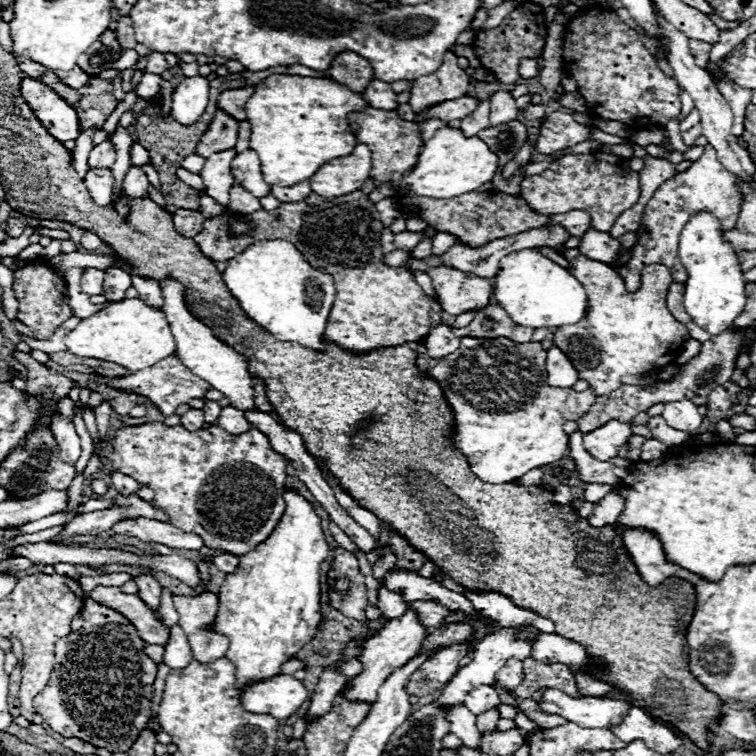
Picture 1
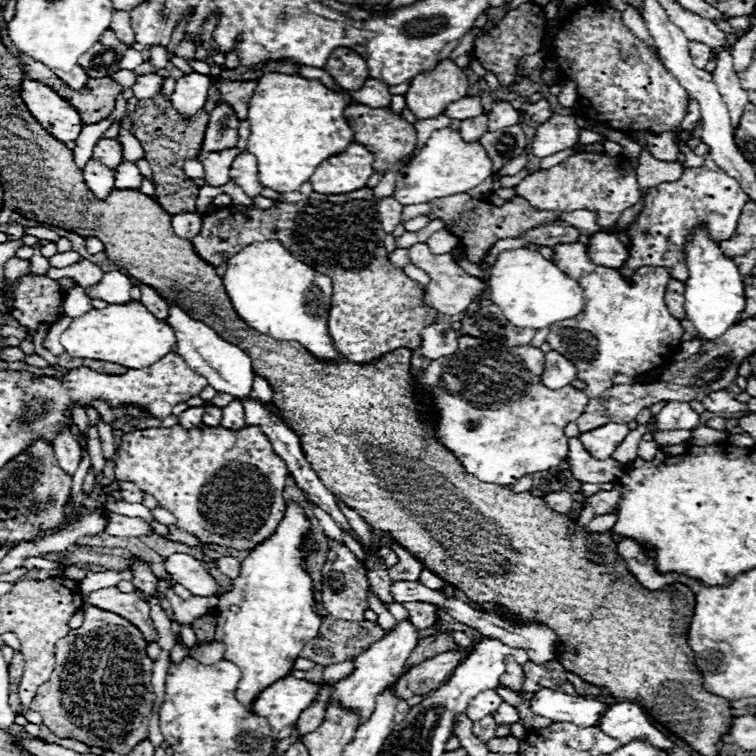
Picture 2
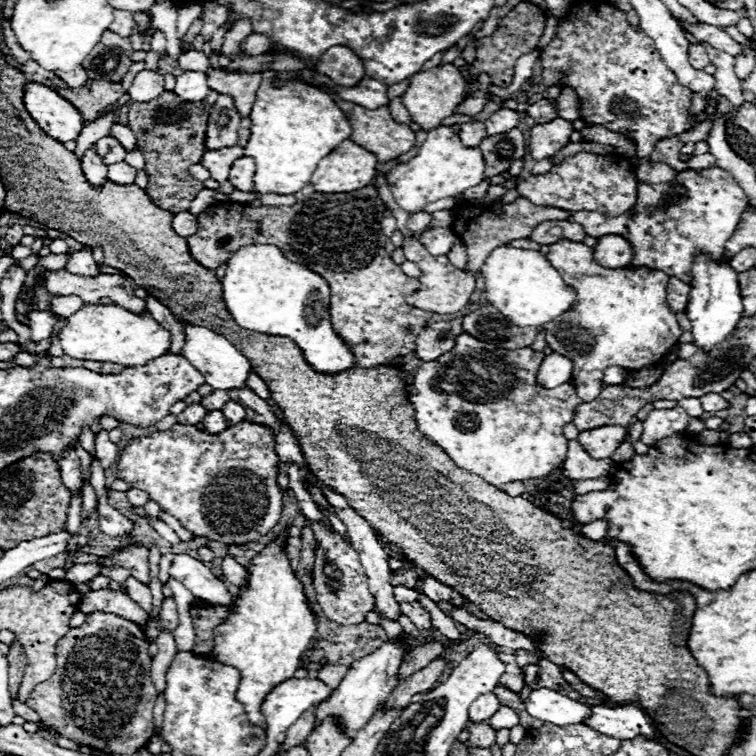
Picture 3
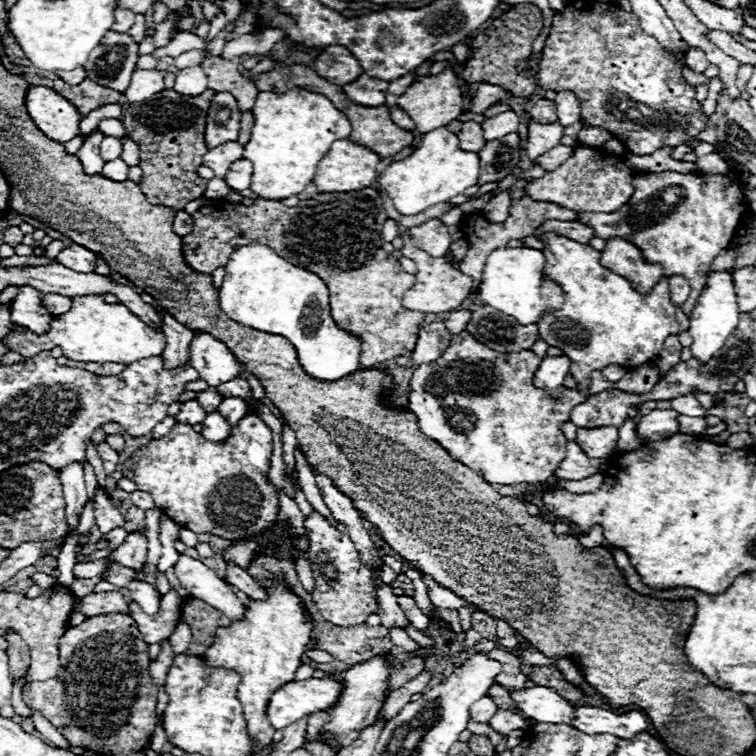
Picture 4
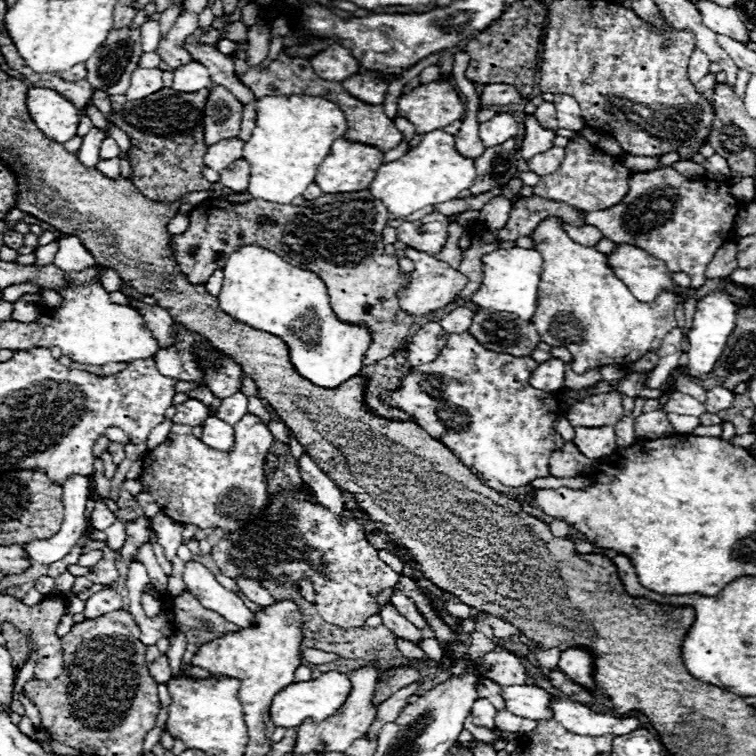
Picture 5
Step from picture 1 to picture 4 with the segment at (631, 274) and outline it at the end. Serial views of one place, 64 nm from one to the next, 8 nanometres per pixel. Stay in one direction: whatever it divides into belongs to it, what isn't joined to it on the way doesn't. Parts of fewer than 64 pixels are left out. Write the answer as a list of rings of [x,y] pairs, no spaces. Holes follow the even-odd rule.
[[[656,172],[638,174],[632,180],[634,194],[616,212],[580,212],[578,222],[594,228],[598,238],[622,238],[638,246],[648,262],[662,264],[666,274],[682,274],[692,286],[690,298],[682,304],[686,316],[692,314],[694,302],[704,288],[704,274],[722,248],[730,244],[748,208],[744,194],[740,194],[740,180],[736,174],[708,176],[708,174],[678,174]],[[656,184],[672,184],[656,190]]]

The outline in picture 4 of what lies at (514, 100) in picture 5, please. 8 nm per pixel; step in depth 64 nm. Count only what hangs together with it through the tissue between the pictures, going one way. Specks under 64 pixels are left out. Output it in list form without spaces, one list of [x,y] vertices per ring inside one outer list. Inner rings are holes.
[[[480,84],[480,88],[478,88],[478,92],[474,94],[474,100],[470,102],[470,112],[476,112],[476,114],[480,114],[480,112],[484,112],[486,108],[490,108],[492,104],[496,104],[496,102],[502,102],[504,98],[508,98],[510,96],[510,92],[506,90],[506,88],[502,88],[502,86],[496,86],[496,84]]]

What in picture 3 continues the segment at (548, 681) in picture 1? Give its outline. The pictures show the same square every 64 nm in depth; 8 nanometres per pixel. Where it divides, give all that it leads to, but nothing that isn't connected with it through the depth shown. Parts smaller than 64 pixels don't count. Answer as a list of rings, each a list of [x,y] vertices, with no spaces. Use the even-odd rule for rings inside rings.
[[[542,660],[540,664],[530,664],[524,668],[524,682],[532,688],[554,688],[556,692],[562,692],[562,696],[570,696],[572,700],[580,700],[582,696],[562,678],[560,666],[550,662],[550,660]]]

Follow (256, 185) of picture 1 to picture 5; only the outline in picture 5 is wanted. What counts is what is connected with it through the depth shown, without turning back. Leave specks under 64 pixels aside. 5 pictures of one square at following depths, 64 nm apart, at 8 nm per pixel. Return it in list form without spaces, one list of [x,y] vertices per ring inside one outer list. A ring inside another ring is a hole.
[[[238,160],[234,164],[230,164],[228,168],[224,168],[220,174],[220,182],[232,190],[232,192],[246,192],[248,186],[248,178],[250,178],[250,166],[246,164],[246,160]]]

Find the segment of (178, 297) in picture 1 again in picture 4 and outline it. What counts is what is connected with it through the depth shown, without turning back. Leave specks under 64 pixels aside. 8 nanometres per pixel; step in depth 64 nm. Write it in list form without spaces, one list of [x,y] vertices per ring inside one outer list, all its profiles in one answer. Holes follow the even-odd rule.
[[[196,332],[196,338],[190,346],[190,362],[198,370],[200,378],[210,386],[218,386],[222,382],[232,380],[242,364],[234,358],[230,350],[218,340],[212,340],[206,332]]]

